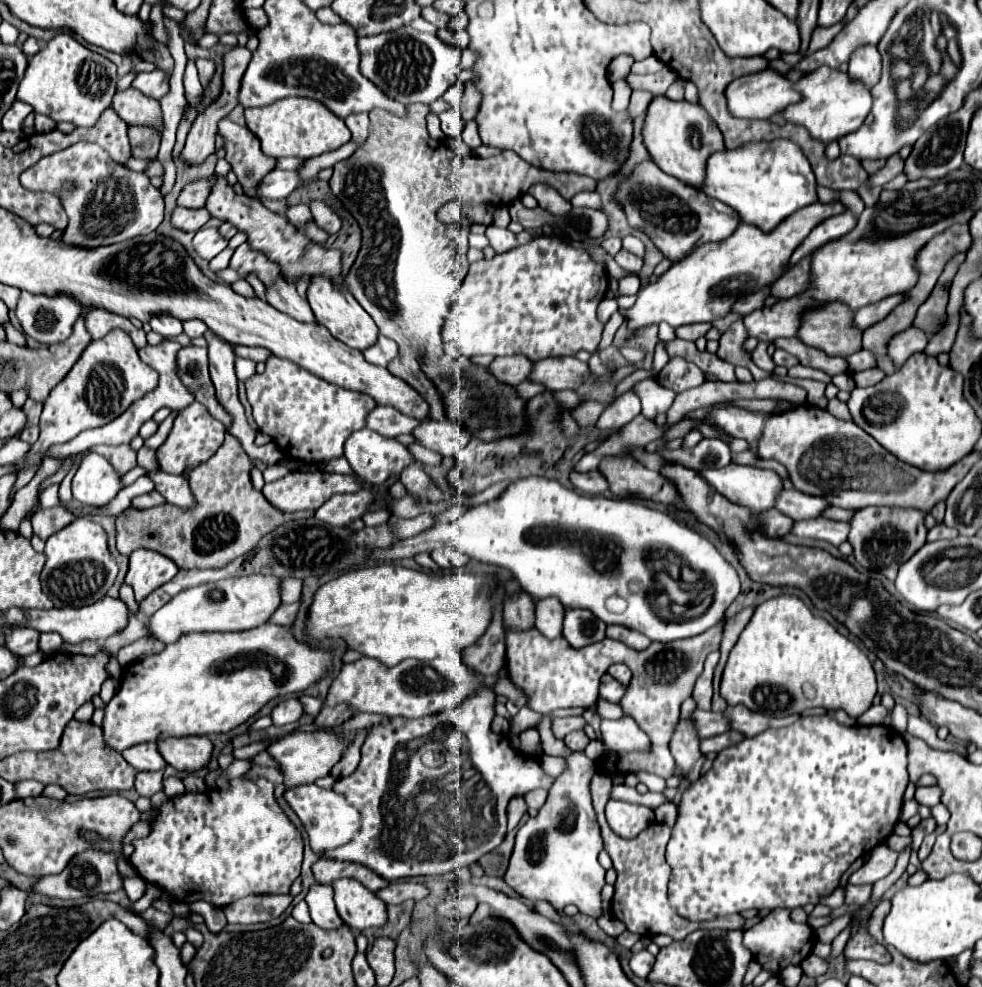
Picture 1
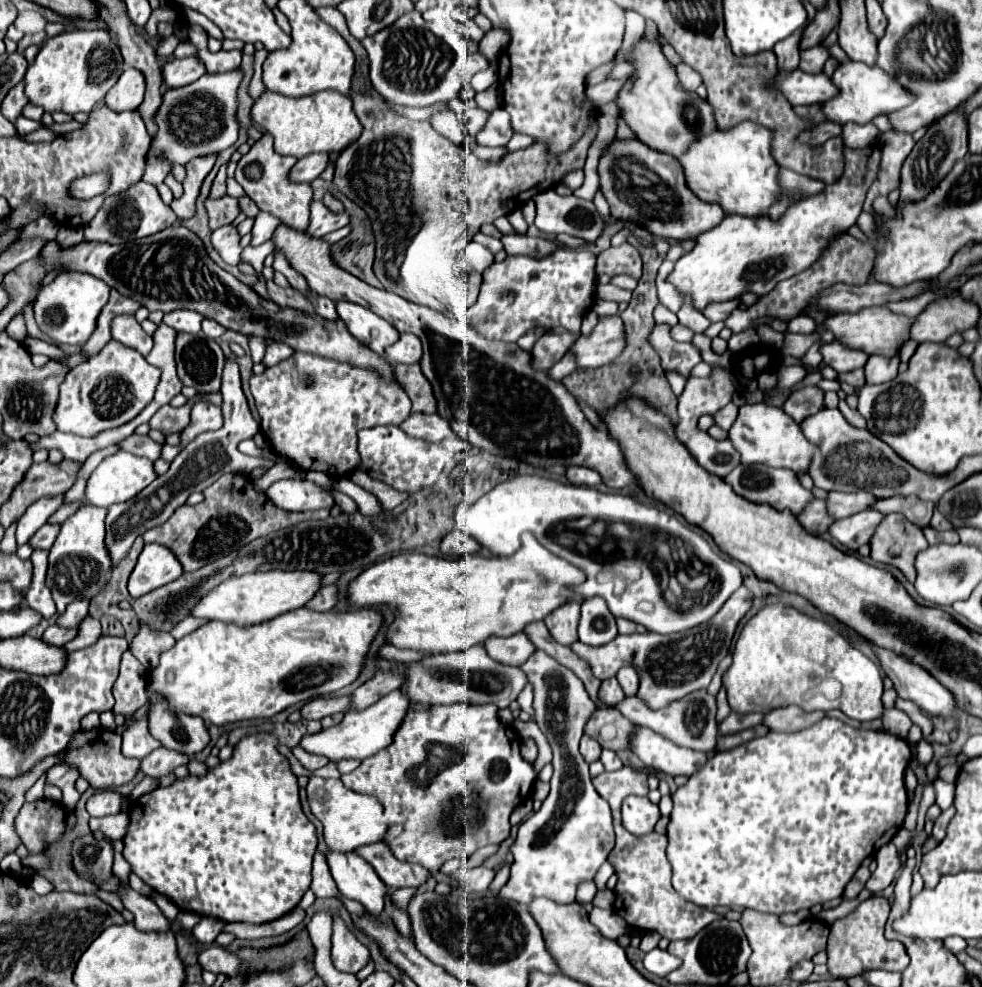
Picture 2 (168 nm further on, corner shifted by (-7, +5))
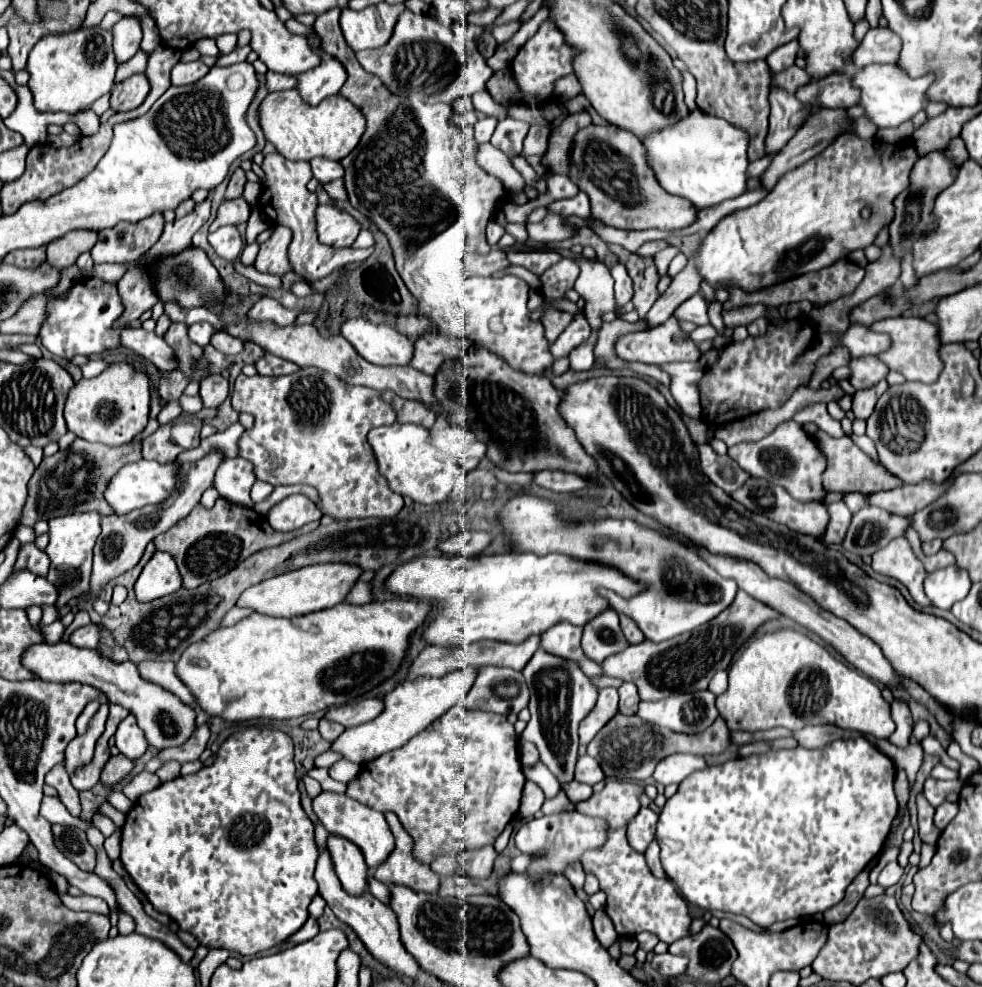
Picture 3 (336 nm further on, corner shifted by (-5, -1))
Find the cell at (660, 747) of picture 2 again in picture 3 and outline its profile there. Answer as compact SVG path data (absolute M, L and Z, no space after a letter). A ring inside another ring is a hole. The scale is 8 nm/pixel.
M671 754L667 756L665 760L661 760L657 766L655 766L655 772L653 772L653 778L667 786L667 784L679 784L683 782L691 772L695 770L703 770L707 766L705 758L703 756L693 756L693 754Z

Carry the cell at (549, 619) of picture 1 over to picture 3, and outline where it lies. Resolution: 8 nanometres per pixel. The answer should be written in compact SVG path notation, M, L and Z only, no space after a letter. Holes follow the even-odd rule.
M559 622L555 626L551 626L547 632L541 634L541 648L553 656L565 658L565 660L573 660L579 664L579 668L589 676L601 676L601 668L597 662L589 660L583 650L581 650L581 632L583 628L573 626L569 622Z

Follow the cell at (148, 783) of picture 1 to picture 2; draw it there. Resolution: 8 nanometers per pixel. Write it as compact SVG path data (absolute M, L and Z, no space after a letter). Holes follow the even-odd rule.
M157 748L153 750L151 754L147 754L143 760L141 760L141 770L147 774L147 776L153 776L153 778L161 778L165 774L169 774L171 770L175 770L177 766L181 764L187 764L191 758L187 754L181 754L177 750L167 750L167 748Z

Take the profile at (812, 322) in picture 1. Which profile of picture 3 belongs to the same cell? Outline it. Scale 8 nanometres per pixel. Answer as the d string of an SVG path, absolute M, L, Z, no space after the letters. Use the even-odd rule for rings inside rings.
M897 316L897 318L885 318L877 320L869 326L873 332L889 334L891 346L889 350L881 352L877 358L883 360L891 370L903 374L907 380L919 380L919 382L935 382L941 372L941 360L937 356L939 350L939 338L935 336L935 324L915 318L915 316Z

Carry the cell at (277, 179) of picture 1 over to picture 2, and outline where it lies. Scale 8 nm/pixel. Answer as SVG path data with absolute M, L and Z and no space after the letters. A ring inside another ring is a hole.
M309 154L305 158L301 158L293 170L291 170L291 180L293 182L313 182L329 164L329 154Z

